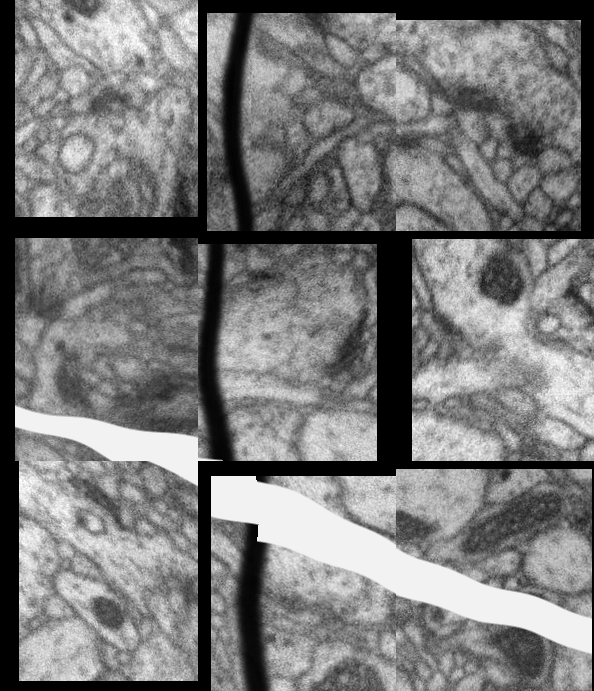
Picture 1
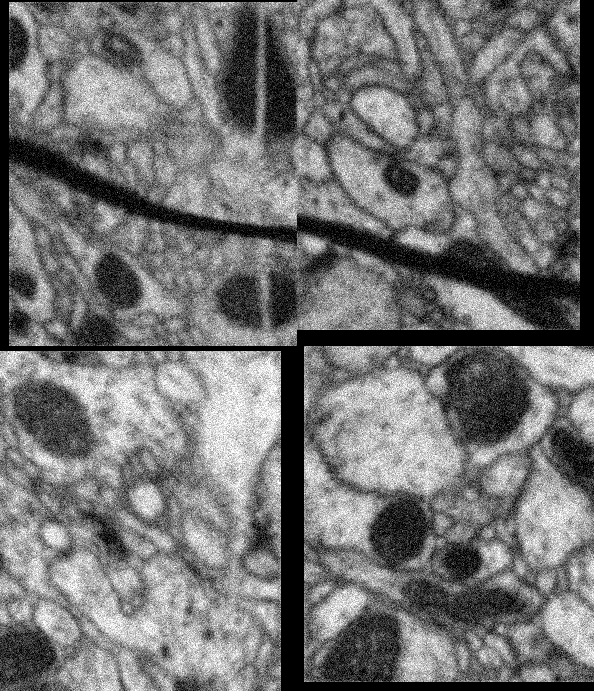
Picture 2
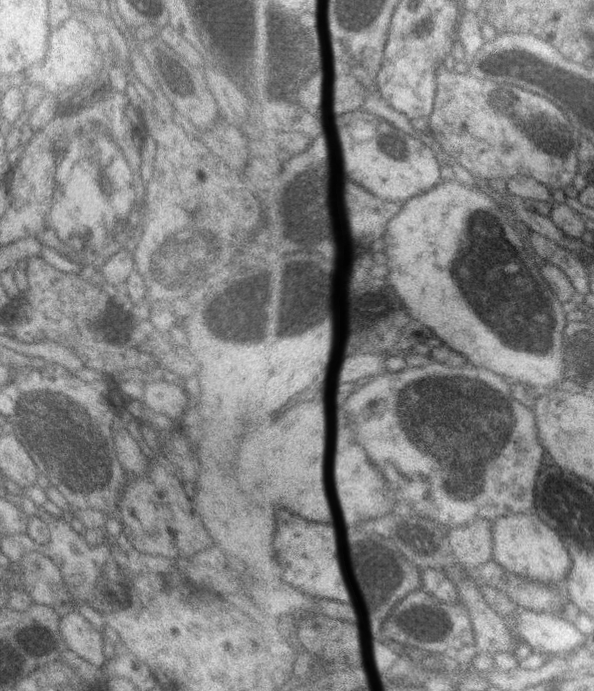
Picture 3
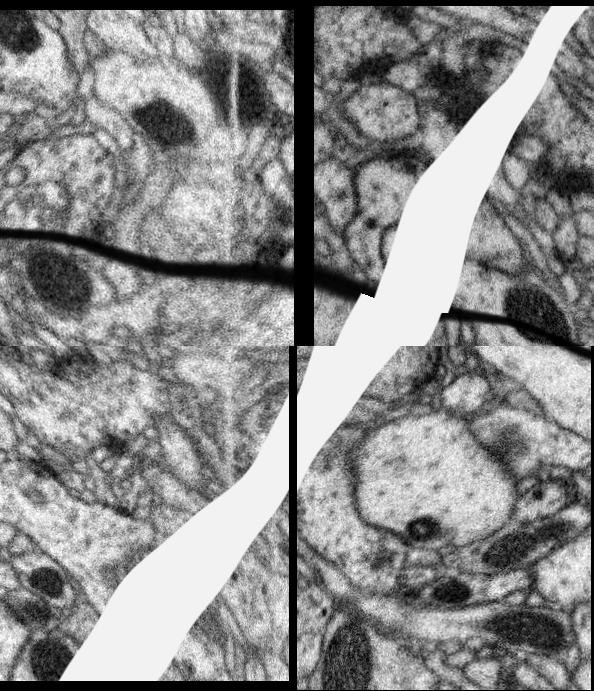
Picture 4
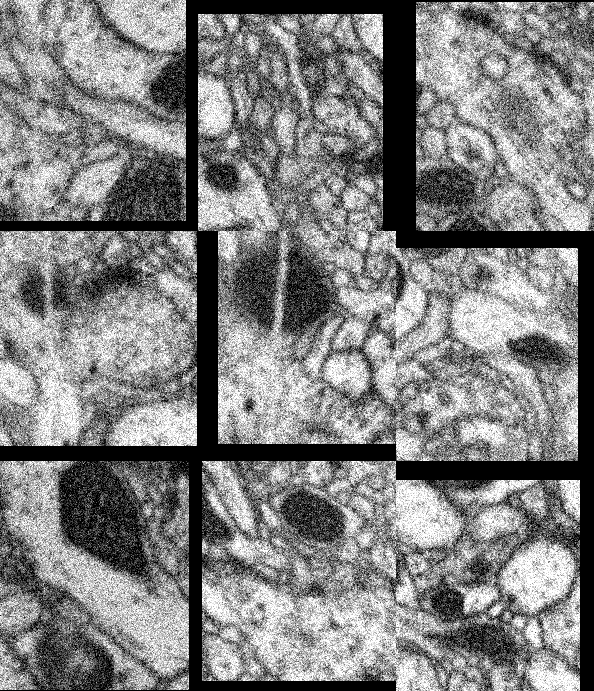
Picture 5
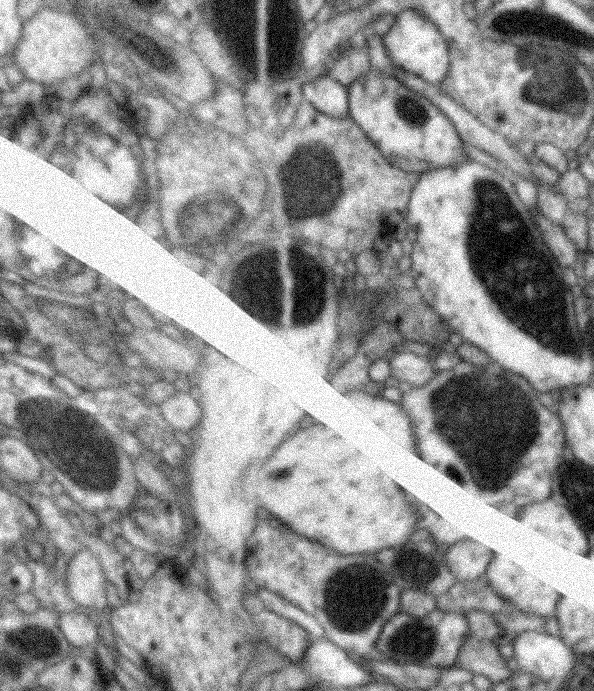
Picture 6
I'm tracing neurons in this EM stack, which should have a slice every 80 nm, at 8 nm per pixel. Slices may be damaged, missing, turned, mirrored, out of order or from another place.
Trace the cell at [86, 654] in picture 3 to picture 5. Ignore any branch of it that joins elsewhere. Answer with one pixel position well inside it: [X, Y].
[467, 147]

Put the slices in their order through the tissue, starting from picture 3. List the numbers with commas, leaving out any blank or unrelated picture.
3, 6, 2, 5, 4, 1

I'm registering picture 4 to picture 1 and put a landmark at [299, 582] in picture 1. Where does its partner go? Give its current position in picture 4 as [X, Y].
[330, 540]

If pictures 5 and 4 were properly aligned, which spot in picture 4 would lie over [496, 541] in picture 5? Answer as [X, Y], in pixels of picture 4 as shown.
[530, 528]

